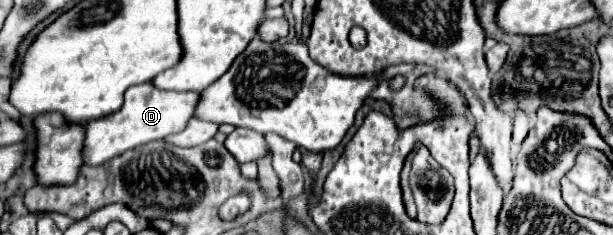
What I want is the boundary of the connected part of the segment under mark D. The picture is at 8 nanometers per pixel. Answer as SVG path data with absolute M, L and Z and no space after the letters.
M144 82L128 88L128 92L124 94L124 106L118 112L86 124L84 162L90 166L104 164L106 160L116 158L130 148L182 132L188 120L194 116L198 102L200 102L200 92L160 90L152 82Z

